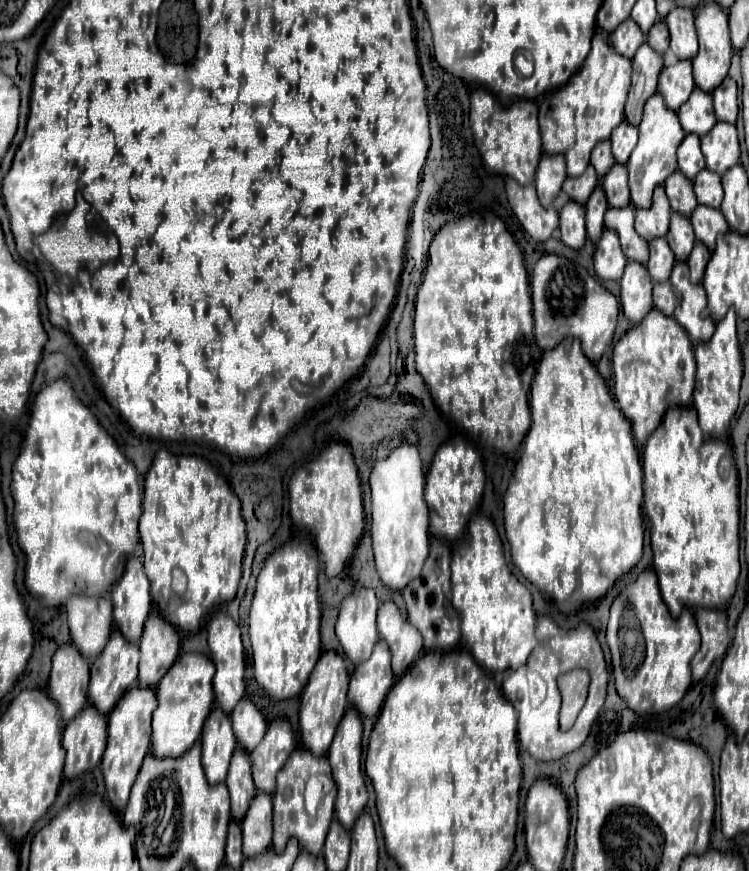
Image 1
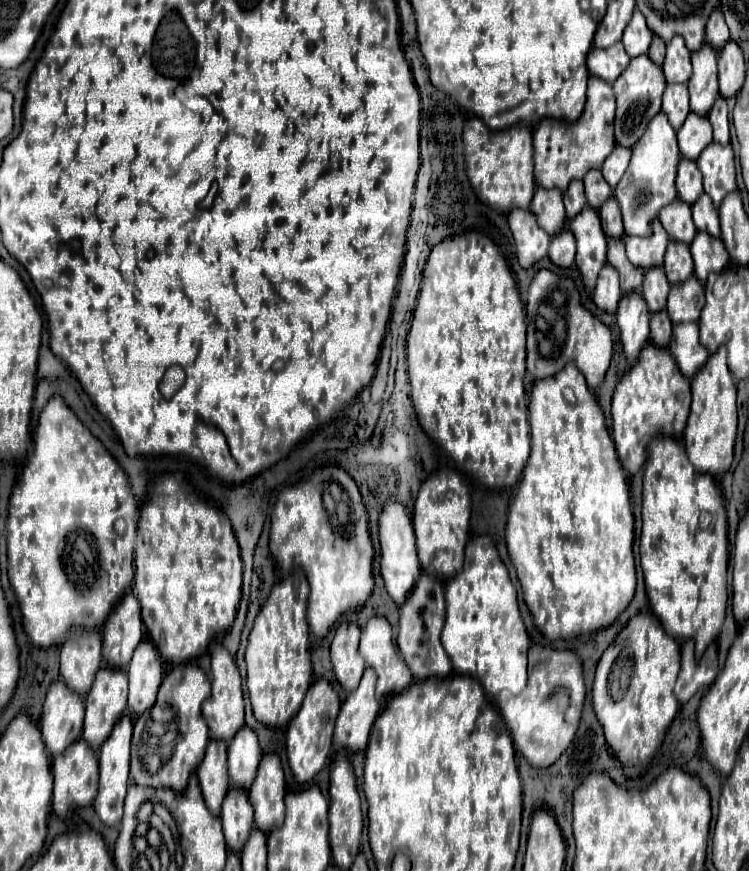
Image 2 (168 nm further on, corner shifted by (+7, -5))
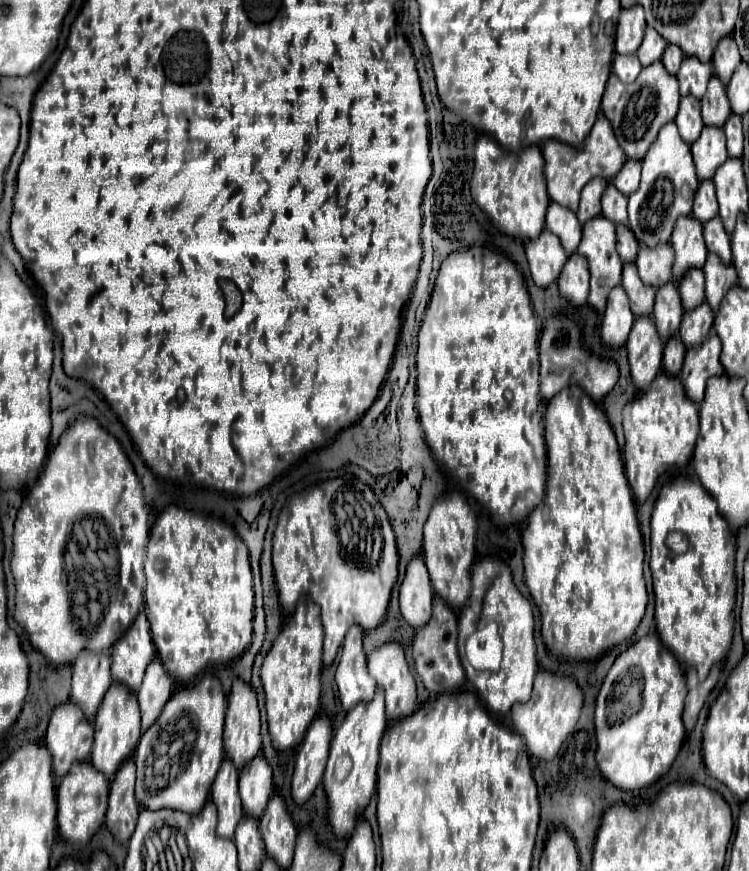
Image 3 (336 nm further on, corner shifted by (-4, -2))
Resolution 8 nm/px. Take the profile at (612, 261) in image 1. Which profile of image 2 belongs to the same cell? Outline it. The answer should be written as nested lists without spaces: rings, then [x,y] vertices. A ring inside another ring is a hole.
[[[605,265],[599,273],[597,287],[593,291],[593,303],[603,309],[605,313],[613,315],[617,313],[617,305],[621,299],[621,289],[619,289],[619,275],[611,265]]]

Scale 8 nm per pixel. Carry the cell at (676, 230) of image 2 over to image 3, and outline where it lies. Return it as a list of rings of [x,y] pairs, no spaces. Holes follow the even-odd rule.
[[[680,216],[672,238],[674,246],[674,280],[678,280],[688,268],[702,268],[706,262],[706,242],[702,236],[702,222],[694,216]]]

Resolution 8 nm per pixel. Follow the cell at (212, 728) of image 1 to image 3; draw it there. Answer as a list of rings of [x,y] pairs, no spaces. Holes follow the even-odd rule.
[[[224,758],[220,770],[214,778],[210,796],[218,806],[218,826],[216,834],[220,838],[234,838],[234,830],[244,814],[240,794],[238,794],[238,768],[230,758]]]

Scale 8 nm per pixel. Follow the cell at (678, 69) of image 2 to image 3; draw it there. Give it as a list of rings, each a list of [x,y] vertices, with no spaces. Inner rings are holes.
[[[684,56],[682,66],[676,74],[676,78],[680,80],[680,94],[682,96],[692,94],[694,98],[702,98],[710,76],[712,76],[710,64],[702,64],[696,56]]]

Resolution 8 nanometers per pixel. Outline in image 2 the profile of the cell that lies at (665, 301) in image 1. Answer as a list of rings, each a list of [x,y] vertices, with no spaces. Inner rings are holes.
[[[659,311],[651,315],[651,343],[653,345],[659,345],[661,349],[665,349],[671,339],[671,329],[673,329],[673,323],[667,311]]]

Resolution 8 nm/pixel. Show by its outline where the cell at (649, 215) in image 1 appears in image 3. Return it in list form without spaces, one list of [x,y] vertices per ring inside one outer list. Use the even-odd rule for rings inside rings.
[[[670,242],[666,244],[656,244],[654,248],[640,246],[638,258],[636,258],[638,274],[640,278],[658,288],[672,280],[672,266],[674,266],[674,248]]]

